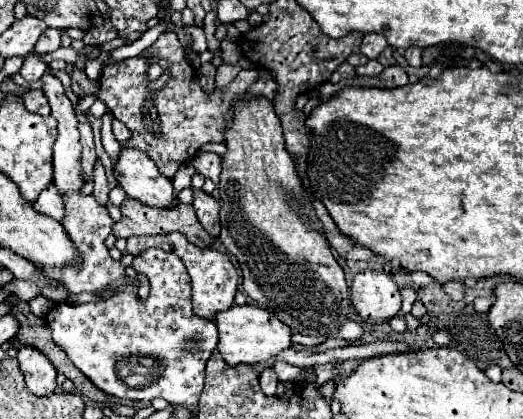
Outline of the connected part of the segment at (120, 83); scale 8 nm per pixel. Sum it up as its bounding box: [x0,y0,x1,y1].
[98,32,258,178]

